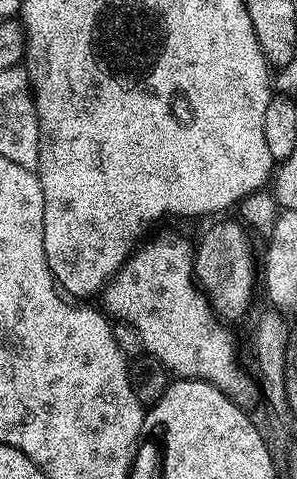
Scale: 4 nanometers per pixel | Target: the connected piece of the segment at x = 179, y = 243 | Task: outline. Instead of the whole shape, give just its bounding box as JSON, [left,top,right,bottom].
[100,234,259,408]

